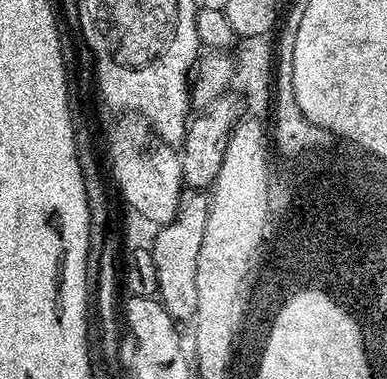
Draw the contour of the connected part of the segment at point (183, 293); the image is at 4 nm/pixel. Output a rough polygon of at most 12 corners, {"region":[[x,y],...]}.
{"region":[[191,195],[158,230],[158,300],[194,318],[209,201]]}

